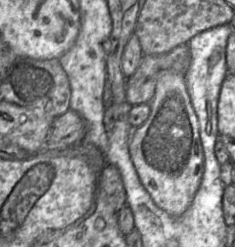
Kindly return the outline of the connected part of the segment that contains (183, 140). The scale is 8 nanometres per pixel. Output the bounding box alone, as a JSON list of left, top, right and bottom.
[129,70,204,217]

